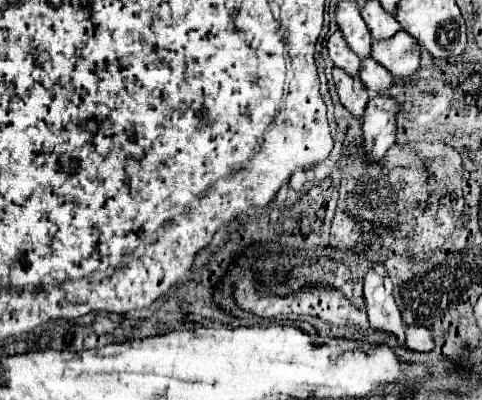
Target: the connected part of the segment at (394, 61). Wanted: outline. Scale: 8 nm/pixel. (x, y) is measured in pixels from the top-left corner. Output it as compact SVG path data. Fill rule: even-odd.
M403 30L387 40L373 40L371 56L399 78L407 78L419 68L419 44Z

